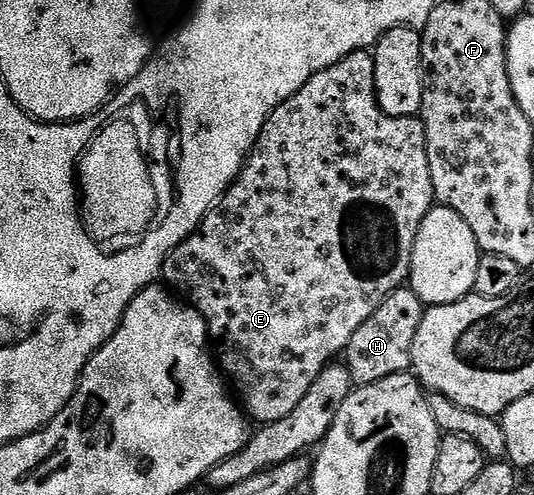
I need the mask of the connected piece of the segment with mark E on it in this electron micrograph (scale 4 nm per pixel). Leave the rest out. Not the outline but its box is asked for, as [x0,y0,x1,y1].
[162,50,436,424]

